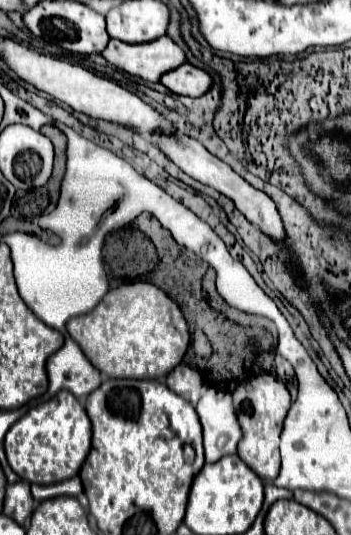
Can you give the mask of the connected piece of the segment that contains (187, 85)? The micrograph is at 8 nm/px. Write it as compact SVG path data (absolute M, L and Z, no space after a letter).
M185 63L185 65L165 73L165 77L161 77L161 83L171 93L187 95L187 97L201 97L211 89L213 77L205 69L199 69L191 63Z

